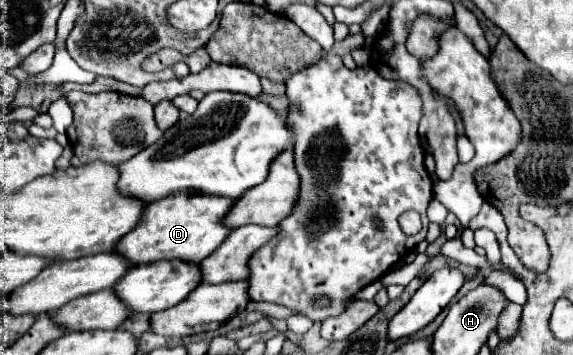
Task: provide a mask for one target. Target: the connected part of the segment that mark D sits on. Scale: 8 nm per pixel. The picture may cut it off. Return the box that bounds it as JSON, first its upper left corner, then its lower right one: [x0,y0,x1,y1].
[113,193,233,265]

